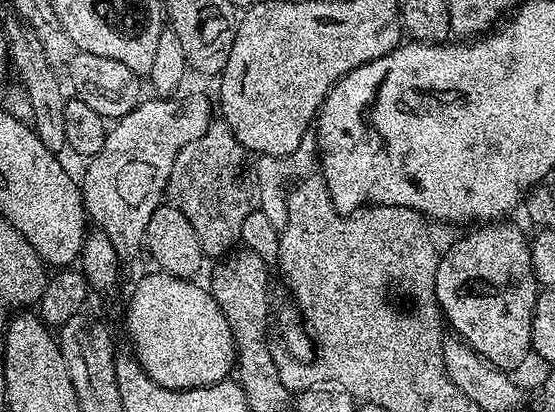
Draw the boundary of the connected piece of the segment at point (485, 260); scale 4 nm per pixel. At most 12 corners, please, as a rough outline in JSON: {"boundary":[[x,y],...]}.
{"boundary":[[476,226],[437,265],[433,299],[492,367],[532,354],[528,236]]}

